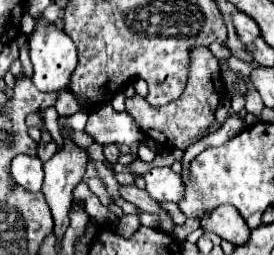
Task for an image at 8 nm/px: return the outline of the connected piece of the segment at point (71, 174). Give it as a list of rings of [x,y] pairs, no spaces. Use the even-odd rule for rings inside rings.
[[[62,135],[64,145],[44,163],[44,185],[42,193],[52,209],[56,235],[68,227],[68,213],[72,207],[72,189],[82,181],[86,165],[90,161],[86,147],[76,145],[68,135]]]

